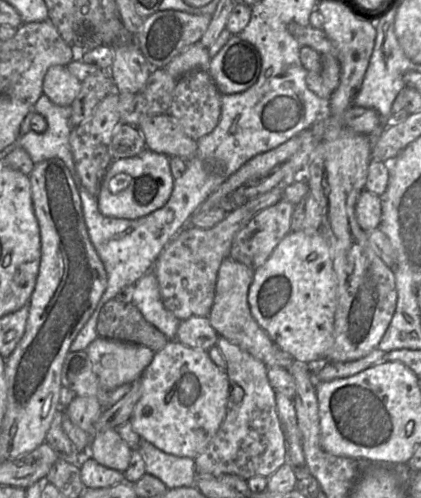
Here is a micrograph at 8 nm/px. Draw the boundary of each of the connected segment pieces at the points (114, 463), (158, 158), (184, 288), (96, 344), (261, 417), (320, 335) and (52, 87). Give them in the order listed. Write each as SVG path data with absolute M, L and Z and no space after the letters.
M115 429L91 437L90 456L105 467L124 472L130 463L131 452Z
M146 148L136 156L114 159L103 177L97 195L99 211L107 217L124 219L144 217L167 203L174 187L174 181L170 168L170 157L167 155L156 153Z
M278 185L232 210L212 228L185 226L180 230L164 247L151 270L157 276L165 308L181 321L192 316L208 317L214 303L218 271L222 261L229 256L235 235L257 213L278 203L282 198L283 185Z
M102 337L91 342L85 352L106 392L140 378L155 355L146 346Z
M222 336L218 338L216 346L220 349L227 364L226 373L229 380L227 412L220 428L205 451L194 459L196 474L213 476L231 474L244 480L255 476L268 478L287 462L286 438L277 413L276 392L267 377L268 367L237 344Z
M291 231L276 246L266 262L255 270L248 291L250 311L259 326L284 352L306 365L321 364L334 344L334 319L338 282L331 246L322 231Z
M51 66L43 79L43 94L58 106L71 106L82 82L69 72L66 66Z

